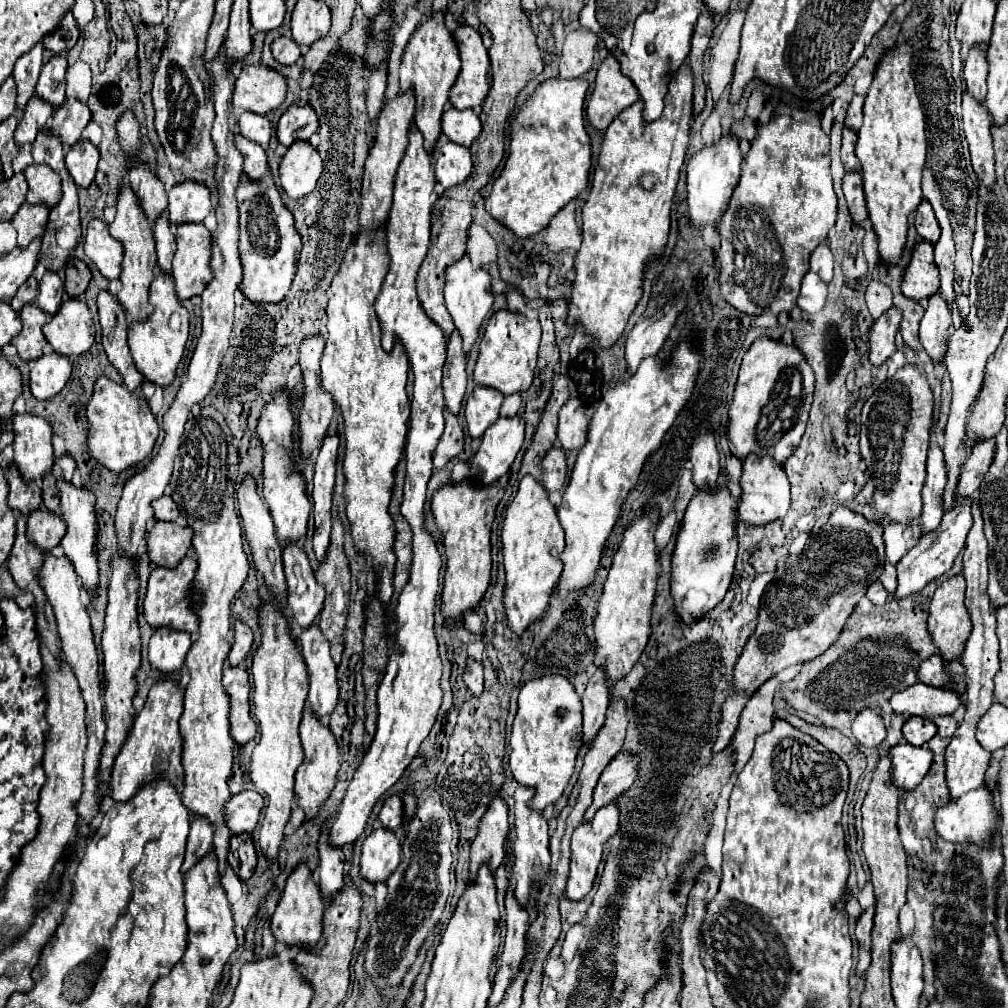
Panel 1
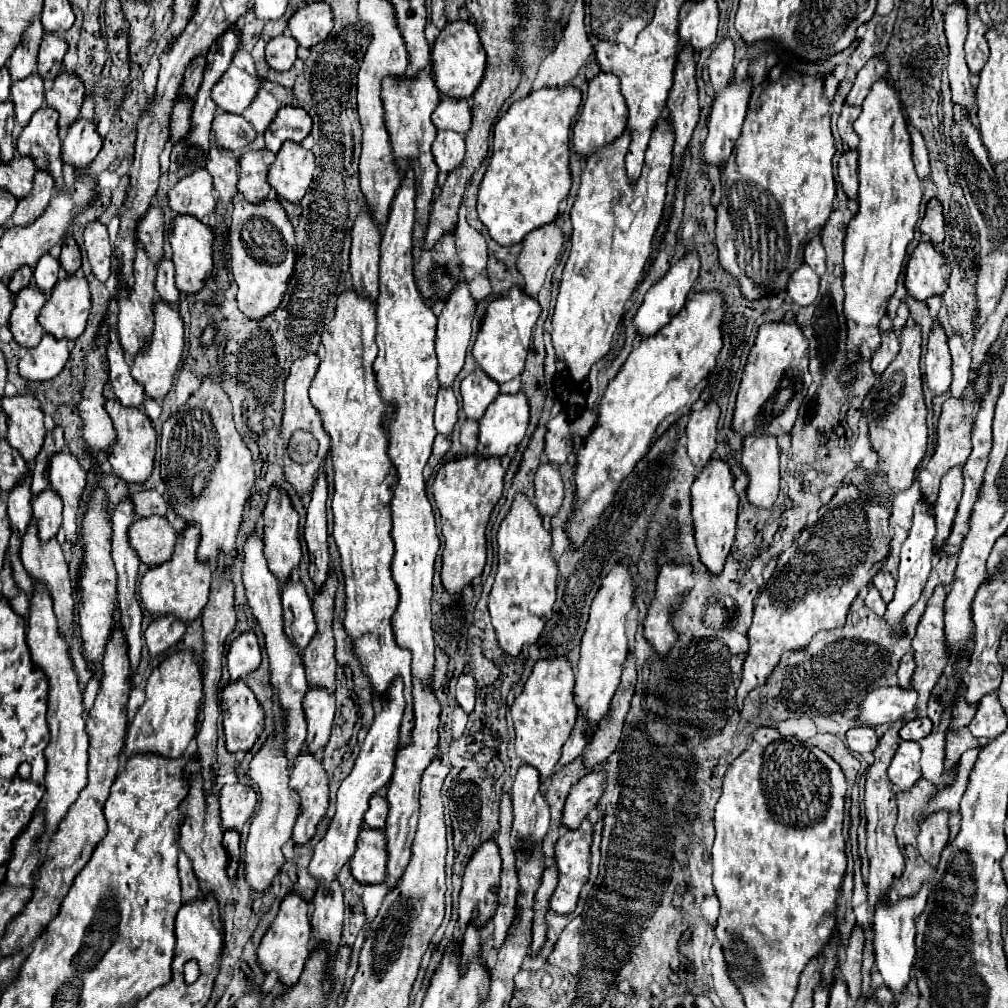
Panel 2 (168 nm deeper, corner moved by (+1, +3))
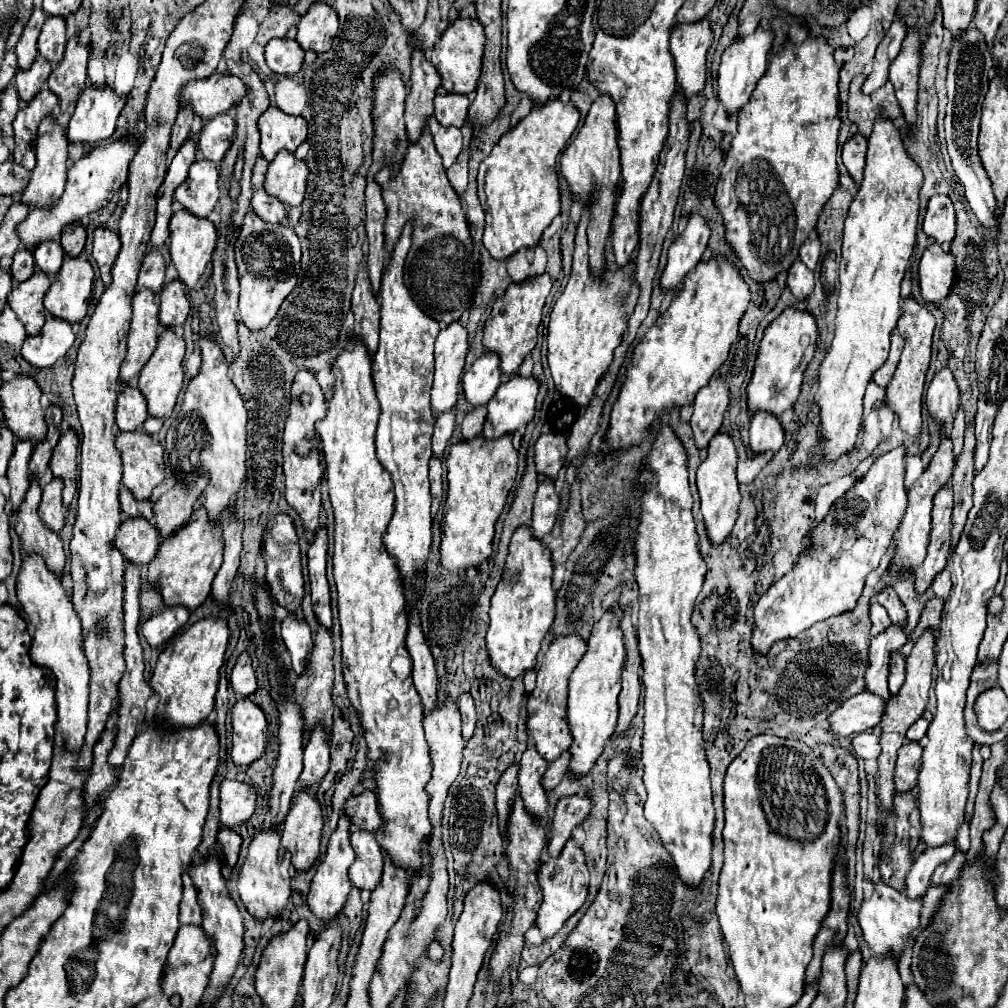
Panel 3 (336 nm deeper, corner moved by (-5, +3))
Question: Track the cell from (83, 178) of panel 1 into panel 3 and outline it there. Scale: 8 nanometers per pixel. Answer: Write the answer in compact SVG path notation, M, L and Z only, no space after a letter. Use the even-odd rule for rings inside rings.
M86 87L70 119L68 141L100 143L110 139L122 107L124 107L124 99L116 97L116 93L110 87L106 89Z

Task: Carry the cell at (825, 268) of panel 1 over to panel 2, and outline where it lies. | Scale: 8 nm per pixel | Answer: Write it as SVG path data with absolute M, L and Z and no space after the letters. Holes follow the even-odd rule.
M812 237L804 249L804 263L810 265L818 275L822 275L826 271L826 253L824 247L820 243L820 237Z

